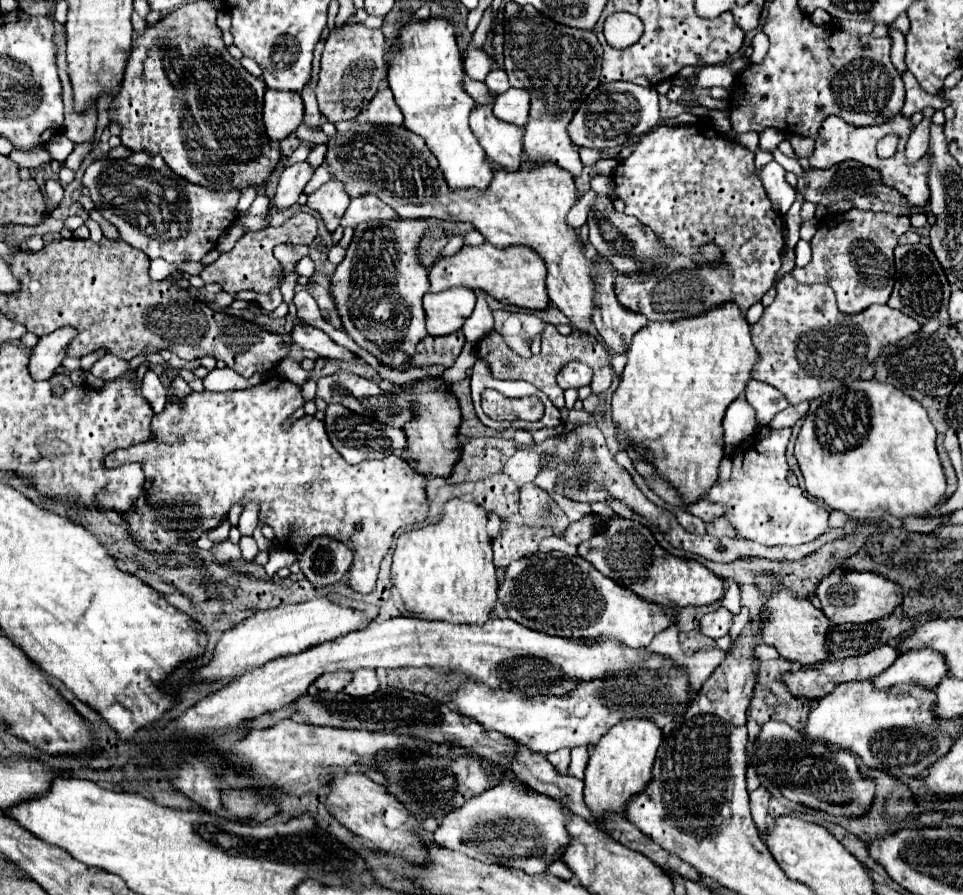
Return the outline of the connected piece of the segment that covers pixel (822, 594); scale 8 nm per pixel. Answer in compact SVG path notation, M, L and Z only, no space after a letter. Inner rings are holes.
M872 572L830 574L820 582L816 598L820 610L828 616L832 624L866 624L894 614L894 610L902 604L902 588L896 582Z

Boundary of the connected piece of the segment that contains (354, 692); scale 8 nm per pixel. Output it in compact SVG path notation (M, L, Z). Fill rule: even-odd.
M362 668L362 670L356 670L354 672L354 678L352 682L344 688L346 694L354 696L354 698L364 698L364 696L370 696L378 690L378 678L376 678L376 672L370 670L370 668Z

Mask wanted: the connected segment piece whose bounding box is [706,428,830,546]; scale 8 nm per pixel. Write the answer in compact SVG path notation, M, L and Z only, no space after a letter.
M790 428L770 430L770 438L754 436L740 444L732 456L732 476L726 482L716 484L706 498L710 502L726 504L726 518L738 530L744 540L754 540L766 546L778 544L806 544L828 532L828 510L804 496L800 488L788 484L786 446L790 440Z

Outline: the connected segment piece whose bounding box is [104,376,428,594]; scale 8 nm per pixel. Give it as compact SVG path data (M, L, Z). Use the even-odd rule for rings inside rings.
M270 376L246 390L192 392L180 400L180 404L168 400L166 408L152 418L152 440L136 444L134 448L116 450L104 460L106 468L136 462L146 474L144 500L138 500L128 514L122 514L122 520L132 534L132 542L146 552L156 554L170 554L174 544L190 548L200 536L214 530L234 504L242 504L244 508L248 502L256 502L260 518L274 528L276 546L292 550L298 544L308 544L316 536L336 538L354 552L346 584L360 594L374 592L380 562L384 560L396 530L424 522L428 516L428 480L396 454L384 460L366 460L356 466L348 464L330 444L324 422L316 416L305 415L286 430L284 422L302 406L304 398L300 386L282 376Z

